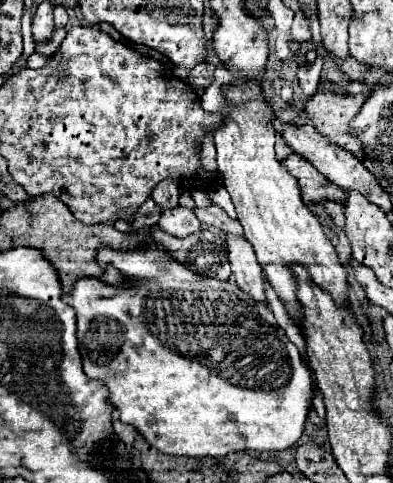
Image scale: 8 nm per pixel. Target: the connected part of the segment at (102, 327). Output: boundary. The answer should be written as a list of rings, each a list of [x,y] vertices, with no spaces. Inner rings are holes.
[[[152,240],[128,252],[100,248],[98,262],[102,268],[106,264],[146,268],[146,280],[134,278],[130,286],[106,286],[100,280],[82,278],[70,294],[64,294],[64,302],[76,310],[86,376],[100,378],[108,386],[108,400],[118,408],[120,420],[138,428],[150,446],[178,456],[224,456],[240,450],[286,450],[302,436],[312,378],[268,306],[254,304],[230,280],[190,274]]]

